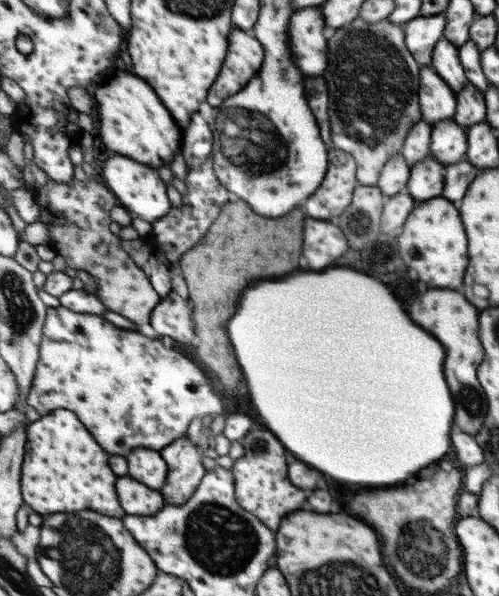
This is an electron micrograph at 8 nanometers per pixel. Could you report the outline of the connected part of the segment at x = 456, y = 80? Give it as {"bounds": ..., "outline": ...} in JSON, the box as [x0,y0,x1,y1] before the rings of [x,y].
{"bounds":[430,37,469,93],"outline":[[[445,37],[435,43],[430,66],[455,93],[469,82],[460,62],[458,47],[452,45]]]}

